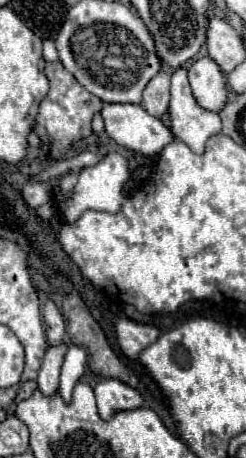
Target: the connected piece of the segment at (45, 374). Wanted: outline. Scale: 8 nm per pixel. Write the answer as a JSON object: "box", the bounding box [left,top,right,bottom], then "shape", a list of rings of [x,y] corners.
{"box":[38,342,68,396],"shape":[[[62,342],[62,344],[52,344],[48,346],[46,350],[46,356],[44,356],[44,362],[42,362],[42,368],[40,368],[40,374],[38,374],[38,388],[50,396],[58,390],[58,382],[60,382],[60,368],[62,368],[62,362],[64,362],[64,356],[68,352],[68,344]]]}

